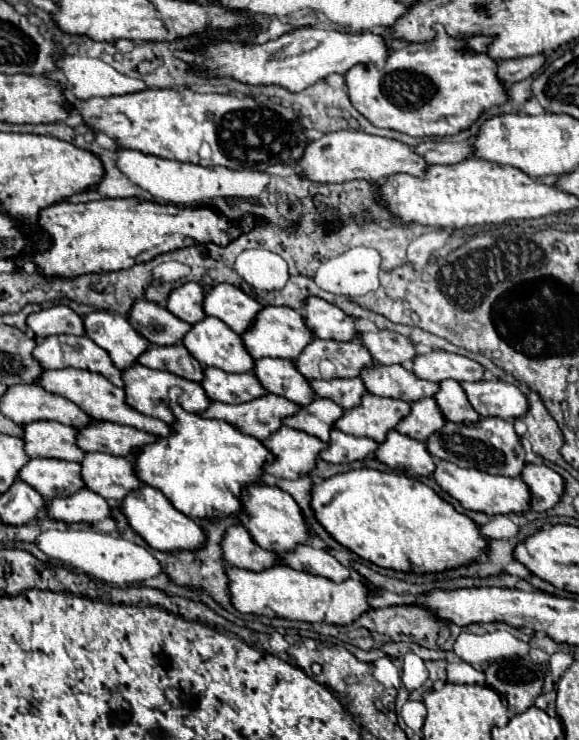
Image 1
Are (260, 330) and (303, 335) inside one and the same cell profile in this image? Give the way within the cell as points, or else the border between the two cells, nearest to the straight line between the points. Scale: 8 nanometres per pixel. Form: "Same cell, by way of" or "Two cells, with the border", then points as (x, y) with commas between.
Same cell, by way of (288, 333)

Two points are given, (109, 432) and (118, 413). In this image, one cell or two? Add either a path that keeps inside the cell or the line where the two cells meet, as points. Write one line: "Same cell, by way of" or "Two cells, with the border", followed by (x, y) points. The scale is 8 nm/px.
Two cells, with the border (93, 419), (107, 420), (116, 424), (138, 428), (138, 430), (148, 432), (153, 438)

